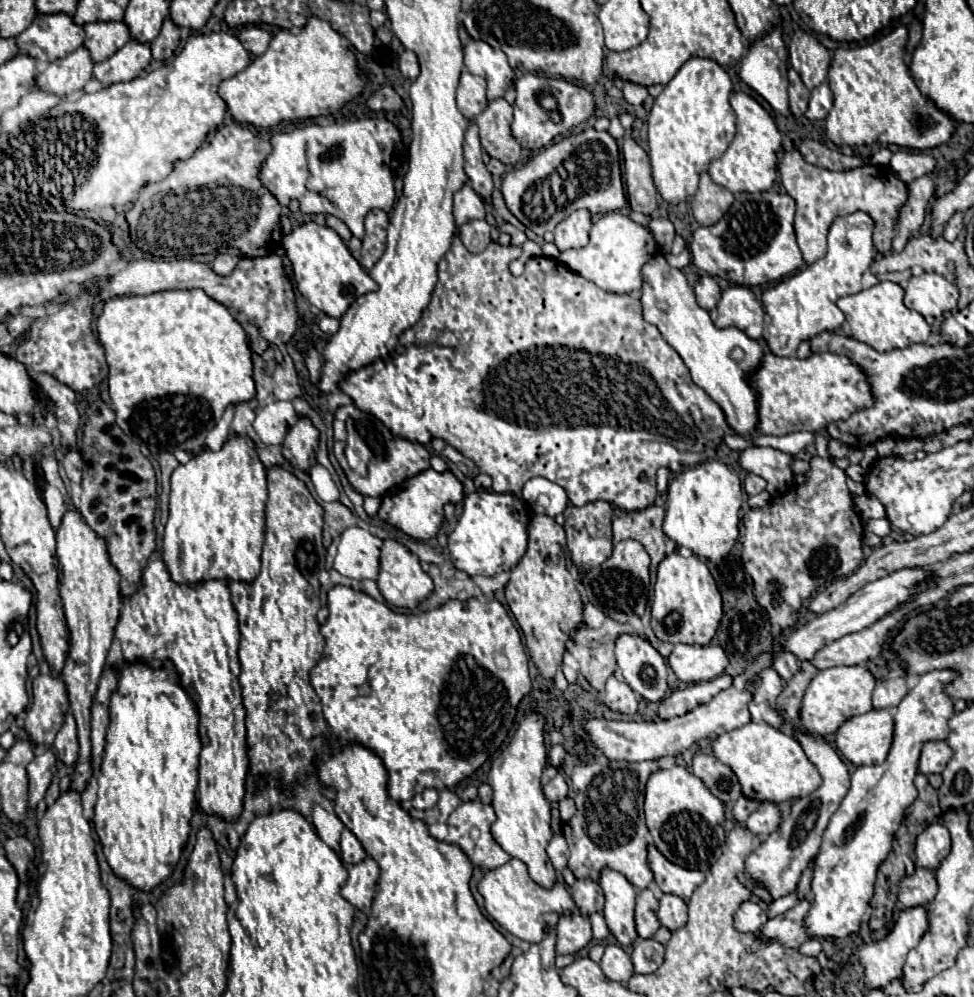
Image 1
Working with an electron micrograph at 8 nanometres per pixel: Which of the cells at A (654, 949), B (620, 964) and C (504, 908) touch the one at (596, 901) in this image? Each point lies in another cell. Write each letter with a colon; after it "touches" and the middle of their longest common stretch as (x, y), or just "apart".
A: apart
B: apart
C: touches (572, 898)

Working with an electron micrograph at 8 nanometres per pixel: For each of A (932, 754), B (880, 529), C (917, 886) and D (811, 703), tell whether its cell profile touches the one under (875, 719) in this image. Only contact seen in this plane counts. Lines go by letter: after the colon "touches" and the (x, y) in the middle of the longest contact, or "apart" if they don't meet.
A: apart
B: apart
C: apart
D: touches (852, 717)

